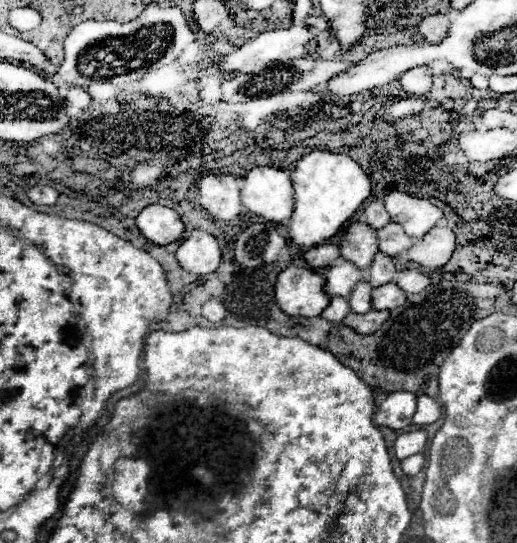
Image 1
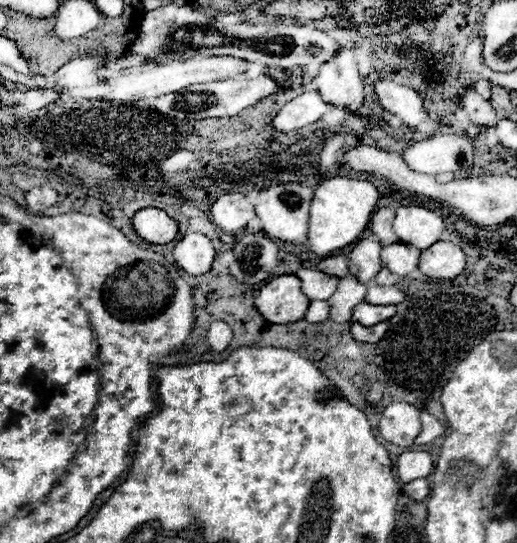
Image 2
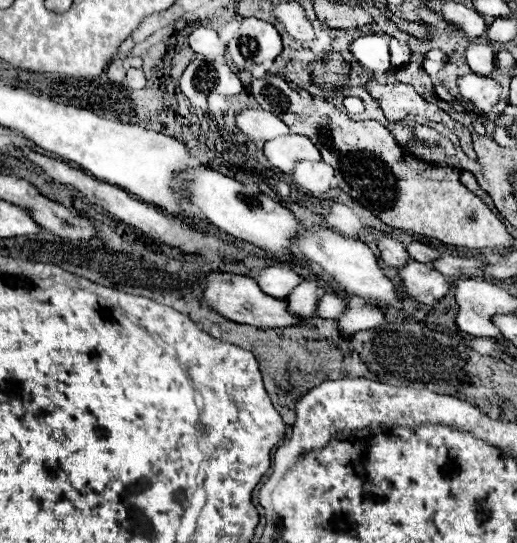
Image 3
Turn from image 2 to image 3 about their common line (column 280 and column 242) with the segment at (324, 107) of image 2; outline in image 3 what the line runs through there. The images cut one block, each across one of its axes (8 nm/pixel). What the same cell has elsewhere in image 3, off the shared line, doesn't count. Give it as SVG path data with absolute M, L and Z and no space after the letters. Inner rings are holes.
M244 108L236 114L236 126L252 140L272 140L274 136L286 136L290 134L288 126L278 120L272 112L266 112L262 108Z

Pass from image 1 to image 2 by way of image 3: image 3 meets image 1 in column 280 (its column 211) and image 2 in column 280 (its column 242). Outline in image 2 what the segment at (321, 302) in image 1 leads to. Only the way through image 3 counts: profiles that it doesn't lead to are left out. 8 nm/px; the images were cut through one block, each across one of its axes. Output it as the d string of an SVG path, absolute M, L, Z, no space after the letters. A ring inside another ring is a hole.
M284 274L270 280L254 296L254 306L270 324L286 324L304 318L310 300L300 290L300 280L294 274Z

